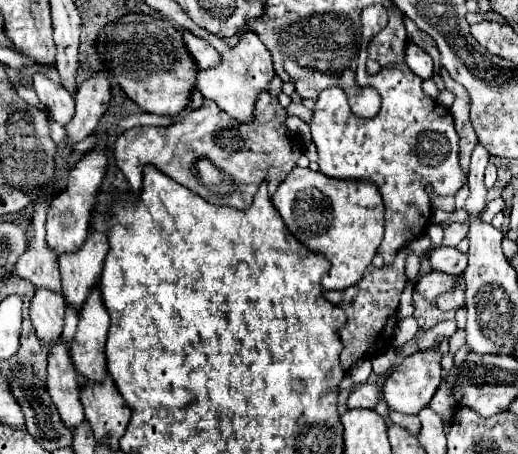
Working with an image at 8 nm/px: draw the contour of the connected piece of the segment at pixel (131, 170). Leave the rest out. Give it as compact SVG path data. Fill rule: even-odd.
M262 91L256 99L256 119L250 123L240 123L232 119L216 103L206 99L204 105L198 111L188 113L182 123L174 123L168 127L132 127L124 131L114 143L114 159L132 189L142 187L142 169L146 163L152 163L176 183L198 193L202 199L214 205L244 209L244 205L248 205L256 195L262 181L268 181L268 185L276 189L280 181L286 179L286 175L296 167L296 161L300 157L300 149L294 149L296 143L298 139L286 127L286 109L280 107L278 99L272 97L268 91Z

